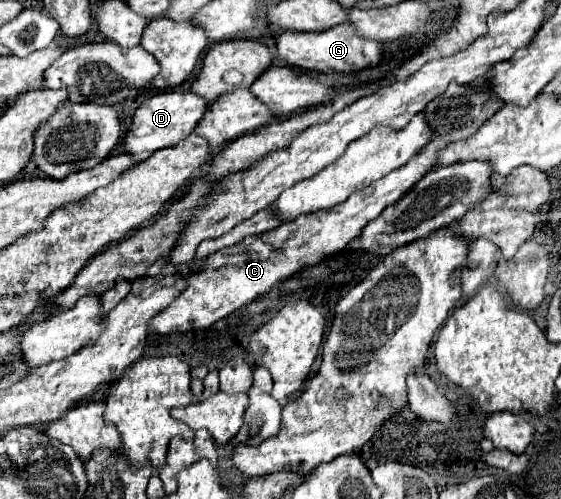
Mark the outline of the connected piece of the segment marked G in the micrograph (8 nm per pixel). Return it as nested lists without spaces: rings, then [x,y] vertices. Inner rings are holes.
[[[349,23],[335,25],[327,31],[319,33],[303,33],[303,31],[285,31],[277,39],[279,57],[287,65],[295,65],[301,69],[321,71],[321,73],[353,73],[365,67],[375,67],[381,63],[381,43],[357,37],[355,29]]]

